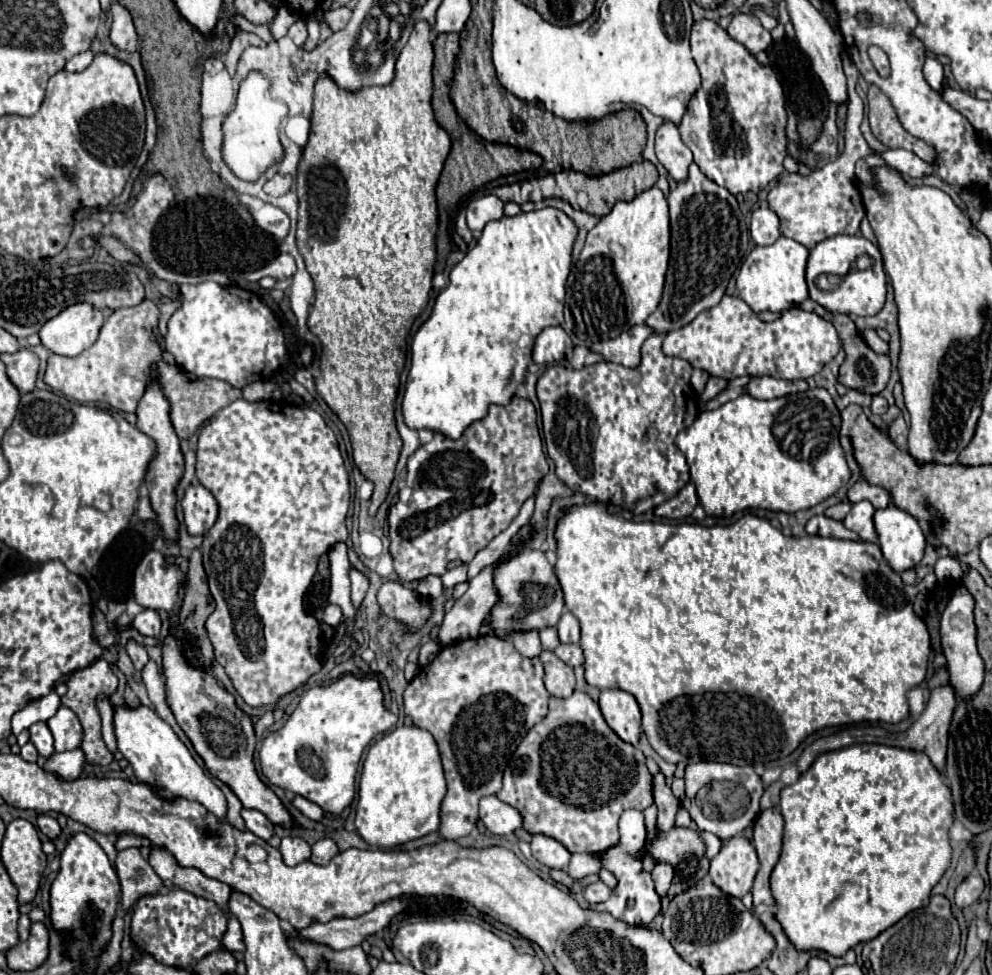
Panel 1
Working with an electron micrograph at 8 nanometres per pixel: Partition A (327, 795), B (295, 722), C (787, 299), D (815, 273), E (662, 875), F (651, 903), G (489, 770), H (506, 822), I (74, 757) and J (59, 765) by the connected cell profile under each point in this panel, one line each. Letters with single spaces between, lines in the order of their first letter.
A B
C
D
E
F
G
H
I J

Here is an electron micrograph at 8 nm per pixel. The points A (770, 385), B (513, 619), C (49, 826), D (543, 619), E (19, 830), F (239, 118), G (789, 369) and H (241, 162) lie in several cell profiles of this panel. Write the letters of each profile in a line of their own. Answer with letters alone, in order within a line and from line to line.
A
B D
C
E
F H
G

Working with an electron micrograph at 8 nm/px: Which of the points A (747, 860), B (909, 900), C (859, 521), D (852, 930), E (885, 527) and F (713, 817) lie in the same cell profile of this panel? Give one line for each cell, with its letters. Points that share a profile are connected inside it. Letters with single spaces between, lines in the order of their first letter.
A
B D
C
E
F

